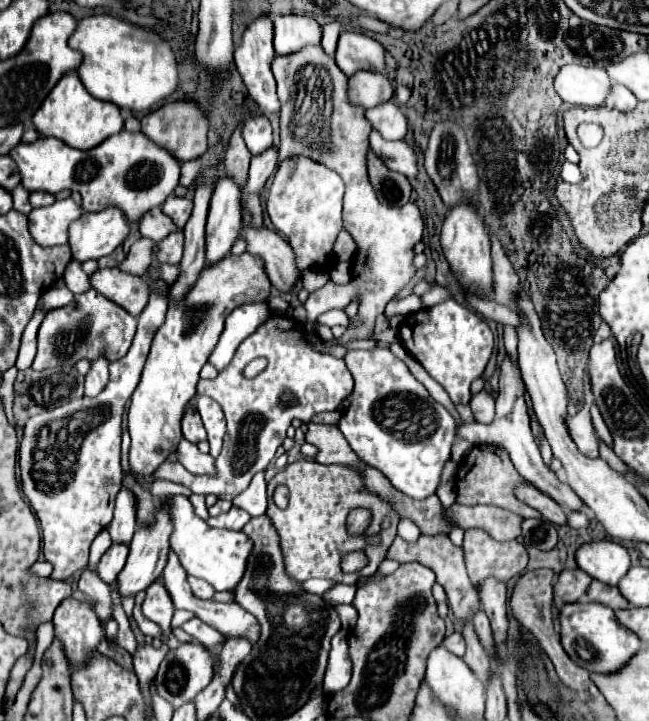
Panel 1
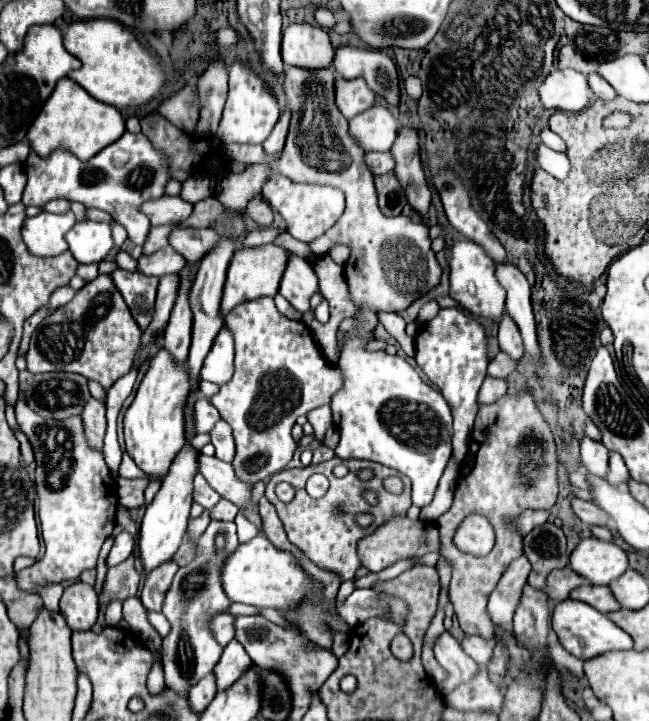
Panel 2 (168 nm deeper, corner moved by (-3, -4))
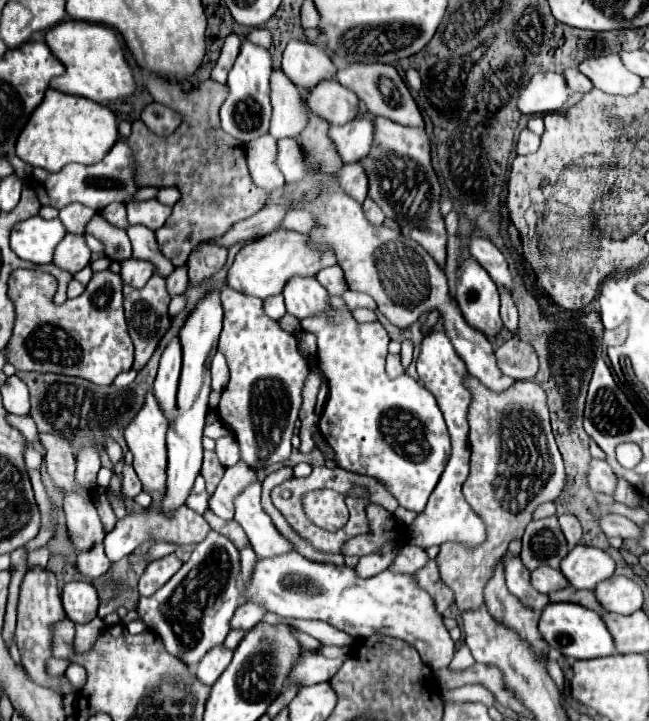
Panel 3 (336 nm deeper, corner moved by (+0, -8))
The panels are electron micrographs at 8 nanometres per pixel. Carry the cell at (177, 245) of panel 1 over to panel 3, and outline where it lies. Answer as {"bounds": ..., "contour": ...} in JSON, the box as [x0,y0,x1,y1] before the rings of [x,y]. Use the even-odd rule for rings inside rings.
{"bounds":[122,258,154,288],"contour":[[[130,258],[130,260],[124,260],[122,262],[122,280],[134,288],[142,288],[150,276],[154,274],[154,264],[152,262],[146,262],[146,260],[136,260],[136,258]]]}

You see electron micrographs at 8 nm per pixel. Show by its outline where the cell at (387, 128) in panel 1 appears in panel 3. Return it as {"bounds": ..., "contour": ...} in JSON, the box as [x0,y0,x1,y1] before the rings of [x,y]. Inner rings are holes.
{"bounds":[328,118,374,164],"contour":[[[354,118],[344,126],[332,126],[328,134],[346,164],[360,162],[374,144],[374,118]]]}

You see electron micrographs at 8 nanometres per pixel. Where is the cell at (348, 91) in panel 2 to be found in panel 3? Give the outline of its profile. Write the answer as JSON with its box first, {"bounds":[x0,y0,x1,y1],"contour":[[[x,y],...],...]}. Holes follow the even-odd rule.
{"bounds":[308,78,358,126],"contour":[[[336,78],[320,82],[308,94],[308,106],[314,114],[326,118],[332,126],[342,126],[356,118],[358,114],[358,96],[344,88]]]}

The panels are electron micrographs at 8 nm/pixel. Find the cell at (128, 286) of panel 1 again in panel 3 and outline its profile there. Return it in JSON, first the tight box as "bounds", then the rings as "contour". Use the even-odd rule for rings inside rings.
{"bounds":[124,274,170,370],"contour":[[[154,274],[144,288],[130,288],[124,286],[124,310],[126,310],[126,322],[128,322],[128,330],[136,348],[136,360],[134,360],[134,370],[140,370],[152,356],[152,352],[156,350],[160,338],[164,336],[164,332],[170,328],[170,318],[168,314],[168,302],[170,296],[166,292],[166,284],[164,278]]]}

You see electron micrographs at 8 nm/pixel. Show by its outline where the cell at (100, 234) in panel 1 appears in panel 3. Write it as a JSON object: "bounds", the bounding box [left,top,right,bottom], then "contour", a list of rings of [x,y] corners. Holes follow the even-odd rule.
{"bounds":[54,234,90,274],"contour":[[[66,234],[64,240],[56,246],[54,252],[54,264],[76,274],[84,266],[90,264],[90,248],[86,244],[84,234]]]}

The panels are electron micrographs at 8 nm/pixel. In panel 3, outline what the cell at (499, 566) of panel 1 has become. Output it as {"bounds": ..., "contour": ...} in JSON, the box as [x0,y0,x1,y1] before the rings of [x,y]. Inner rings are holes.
{"bounds":[436,376,564,612],"contour":[[[474,376],[466,380],[470,392],[472,392],[472,406],[468,412],[468,422],[470,422],[470,474],[462,486],[462,494],[472,506],[474,512],[478,512],[486,524],[488,530],[488,540],[484,546],[476,550],[466,550],[460,544],[442,544],[440,554],[436,556],[438,568],[440,568],[440,578],[448,588],[454,590],[456,596],[456,606],[460,612],[476,610],[484,604],[484,586],[492,578],[492,572],[496,570],[498,562],[504,558],[508,544],[512,540],[520,540],[524,534],[524,528],[532,520],[532,512],[542,504],[542,502],[552,502],[560,496],[564,488],[564,462],[558,452],[558,446],[554,442],[554,434],[550,428],[550,418],[548,418],[548,406],[546,406],[546,394],[544,390],[530,380],[520,380],[514,382],[506,392],[496,394],[490,392],[486,386],[482,386]]]}

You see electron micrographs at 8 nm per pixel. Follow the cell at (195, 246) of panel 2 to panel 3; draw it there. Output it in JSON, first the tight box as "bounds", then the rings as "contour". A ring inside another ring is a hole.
{"bounds":[188,242,226,284],"contour":[[[202,242],[196,250],[192,250],[188,258],[188,276],[192,284],[200,284],[202,280],[210,278],[214,272],[218,272],[226,264],[226,248]]]}

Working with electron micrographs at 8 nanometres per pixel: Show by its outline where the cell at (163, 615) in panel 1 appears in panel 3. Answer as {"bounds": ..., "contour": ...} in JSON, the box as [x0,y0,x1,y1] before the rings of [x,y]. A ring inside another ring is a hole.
{"bounds":[138,554,182,596],"contour":[[[174,554],[150,562],[138,582],[140,596],[152,596],[152,592],[156,592],[156,588],[162,588],[180,570],[180,566],[182,562]]]}

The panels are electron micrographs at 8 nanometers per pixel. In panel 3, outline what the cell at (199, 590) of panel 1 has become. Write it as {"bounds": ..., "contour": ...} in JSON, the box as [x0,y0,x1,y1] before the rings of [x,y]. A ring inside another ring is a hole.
{"bounds":[138,532,240,668],"contour":[[[210,532],[196,544],[188,562],[150,598],[140,598],[138,614],[160,634],[166,650],[188,668],[196,666],[212,648],[220,646],[228,634],[228,622],[238,608],[240,558],[236,546],[218,532]]]}

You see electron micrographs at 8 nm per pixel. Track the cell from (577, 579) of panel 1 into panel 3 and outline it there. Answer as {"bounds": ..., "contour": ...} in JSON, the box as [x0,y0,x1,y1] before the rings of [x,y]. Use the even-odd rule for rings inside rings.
{"bounds":[532,566,570,594],"contour":[[[540,566],[532,572],[532,586],[542,592],[542,594],[548,594],[548,592],[556,592],[560,588],[566,588],[570,586],[570,582],[564,578],[564,574],[560,570],[554,570],[554,568],[548,568],[548,566]]]}

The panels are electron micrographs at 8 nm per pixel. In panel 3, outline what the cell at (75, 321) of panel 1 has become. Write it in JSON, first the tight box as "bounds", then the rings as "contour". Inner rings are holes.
{"bounds":[8,270,134,386],"contour":[[[16,270],[8,282],[8,296],[16,306],[16,326],[12,340],[8,342],[8,362],[20,372],[54,372],[66,376],[80,376],[92,380],[92,384],[108,386],[120,372],[128,372],[134,364],[134,344],[128,336],[128,326],[122,308],[122,278],[110,270],[94,272],[86,290],[72,300],[56,306],[52,296],[56,292],[54,276],[42,270]]]}

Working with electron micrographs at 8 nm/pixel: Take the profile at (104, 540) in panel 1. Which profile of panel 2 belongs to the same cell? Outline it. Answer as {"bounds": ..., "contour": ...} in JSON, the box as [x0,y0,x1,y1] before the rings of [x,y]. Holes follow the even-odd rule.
{"bounds":[105,602,121,626],"contour":[[[111,602],[105,612],[107,626],[117,626],[121,622],[121,602]]]}

